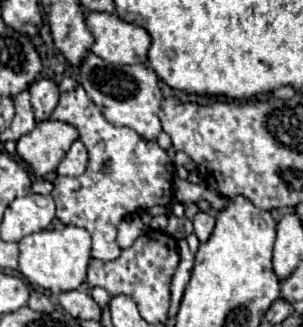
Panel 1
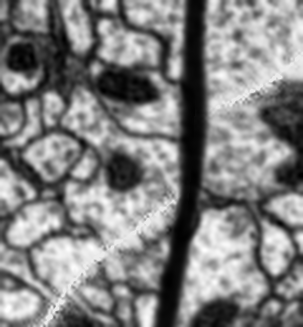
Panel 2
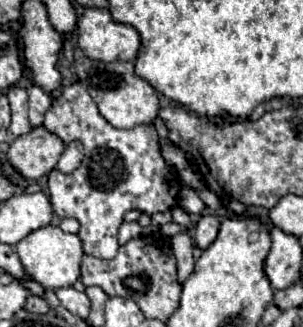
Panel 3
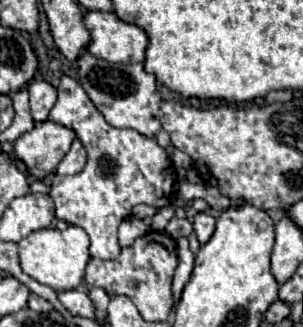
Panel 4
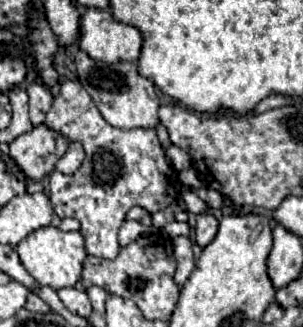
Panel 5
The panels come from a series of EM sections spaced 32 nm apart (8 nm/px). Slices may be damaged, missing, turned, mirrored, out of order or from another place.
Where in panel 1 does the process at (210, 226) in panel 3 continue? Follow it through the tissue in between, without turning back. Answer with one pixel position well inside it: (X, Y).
(204, 224)

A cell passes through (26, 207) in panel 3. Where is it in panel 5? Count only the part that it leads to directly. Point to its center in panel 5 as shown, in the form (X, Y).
(32, 211)

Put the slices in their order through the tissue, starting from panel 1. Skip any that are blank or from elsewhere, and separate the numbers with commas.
1, 4, 2, 5, 3

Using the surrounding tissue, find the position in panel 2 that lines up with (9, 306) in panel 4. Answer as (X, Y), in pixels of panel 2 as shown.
(22, 313)

